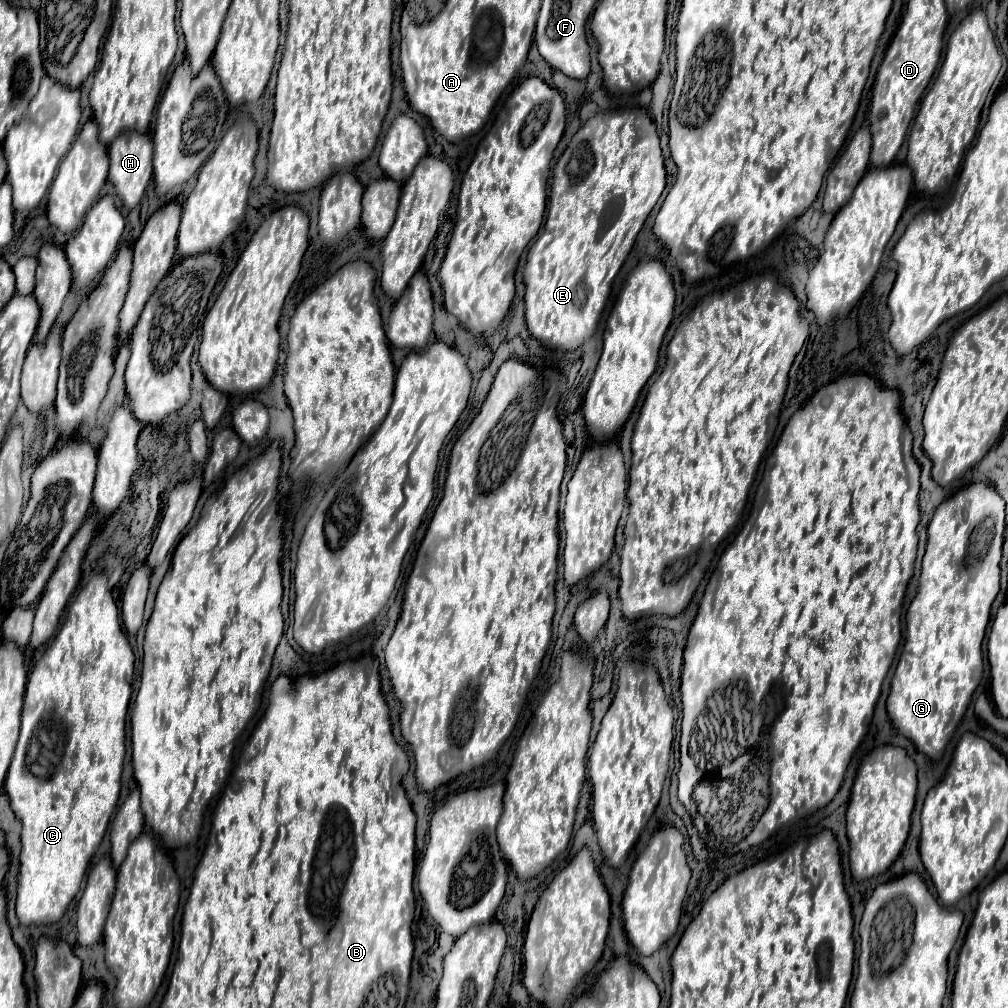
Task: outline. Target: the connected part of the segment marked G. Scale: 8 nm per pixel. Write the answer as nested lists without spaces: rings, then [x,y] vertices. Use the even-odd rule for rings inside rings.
[[[976,482],[956,492],[954,496],[946,498],[944,504],[936,508],[928,524],[928,546],[922,560],[918,594],[912,600],[906,614],[906,642],[904,642],[906,656],[900,656],[896,672],[892,676],[886,710],[896,730],[902,736],[910,738],[916,744],[918,752],[930,758],[938,758],[944,752],[954,728],[958,726],[960,718],[964,716],[970,704],[972,692],[976,690],[982,678],[982,640],[990,620],[992,602],[1000,590],[998,564],[1002,556],[1002,544],[990,544],[986,556],[974,564],[966,564],[966,548],[974,526],[986,518],[998,516],[1002,512],[1002,506],[1004,506],[1002,498],[990,484]]]

